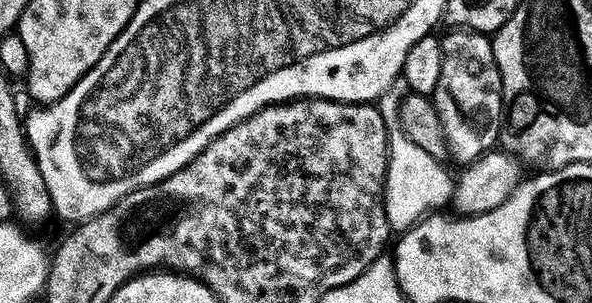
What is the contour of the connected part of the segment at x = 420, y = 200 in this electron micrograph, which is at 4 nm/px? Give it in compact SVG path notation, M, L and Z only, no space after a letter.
M403 76L393 81L392 87L381 97L378 108L386 123L386 130L390 134L389 167L386 172L386 191L383 205L390 228L397 234L403 234L414 228L421 220L433 211L440 211L453 202L455 180L440 162L420 149L407 136L401 125L400 111L405 98L411 94L409 83Z

